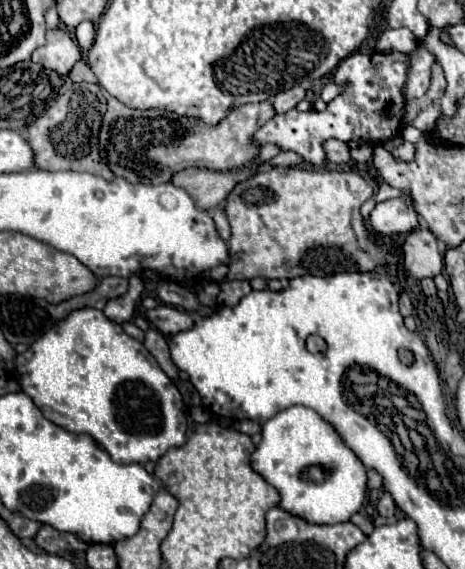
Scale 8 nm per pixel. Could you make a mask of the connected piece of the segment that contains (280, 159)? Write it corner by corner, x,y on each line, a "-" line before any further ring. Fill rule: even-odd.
279,152
273,160
269,160
269,166
303,166
305,160
297,152

